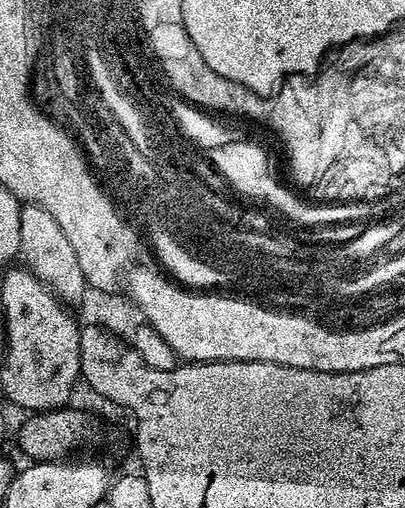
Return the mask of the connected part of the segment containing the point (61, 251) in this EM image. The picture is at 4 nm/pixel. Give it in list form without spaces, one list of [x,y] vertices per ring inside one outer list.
[[[25,204],[20,210],[18,239],[18,257],[23,268],[29,269],[61,301],[79,303],[86,286],[82,266],[78,263],[78,255],[74,255],[74,246],[70,244],[70,239],[66,239],[62,227],[58,227],[54,215],[37,205]]]

